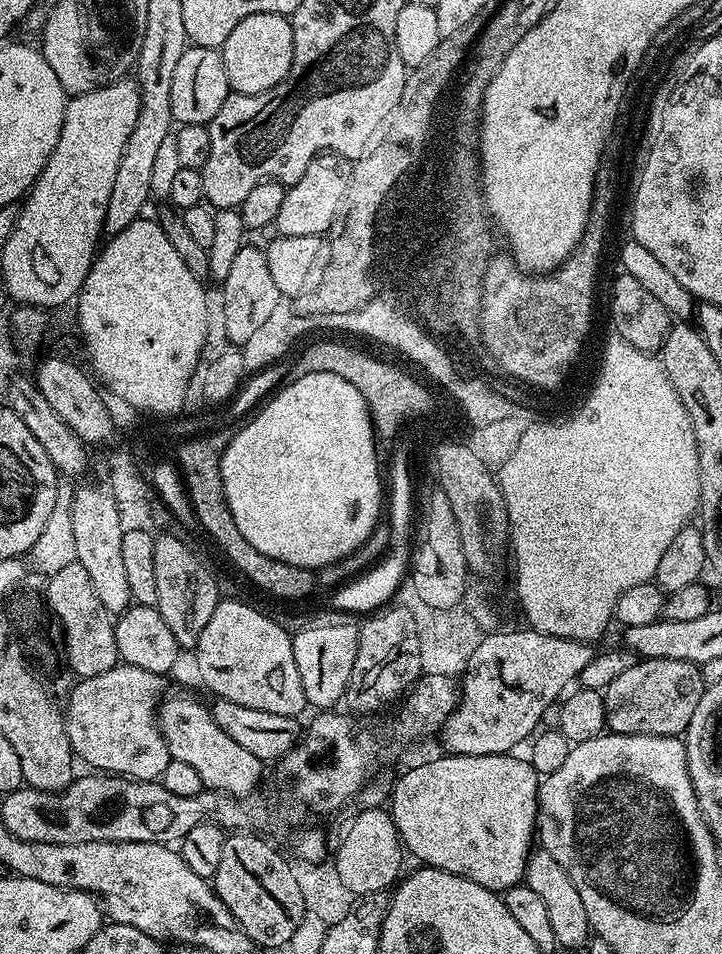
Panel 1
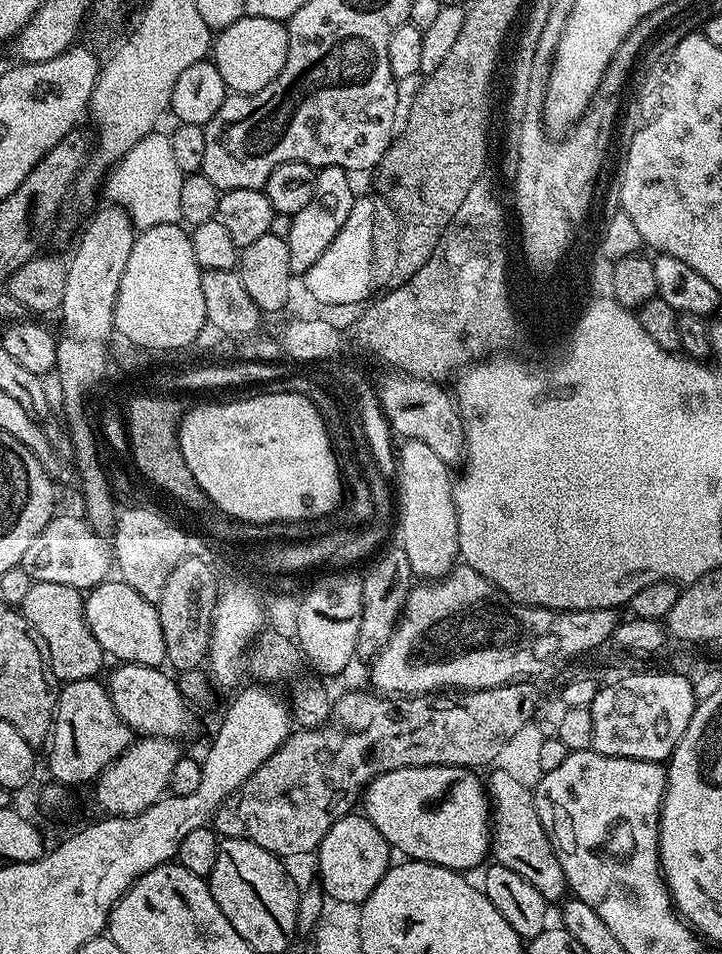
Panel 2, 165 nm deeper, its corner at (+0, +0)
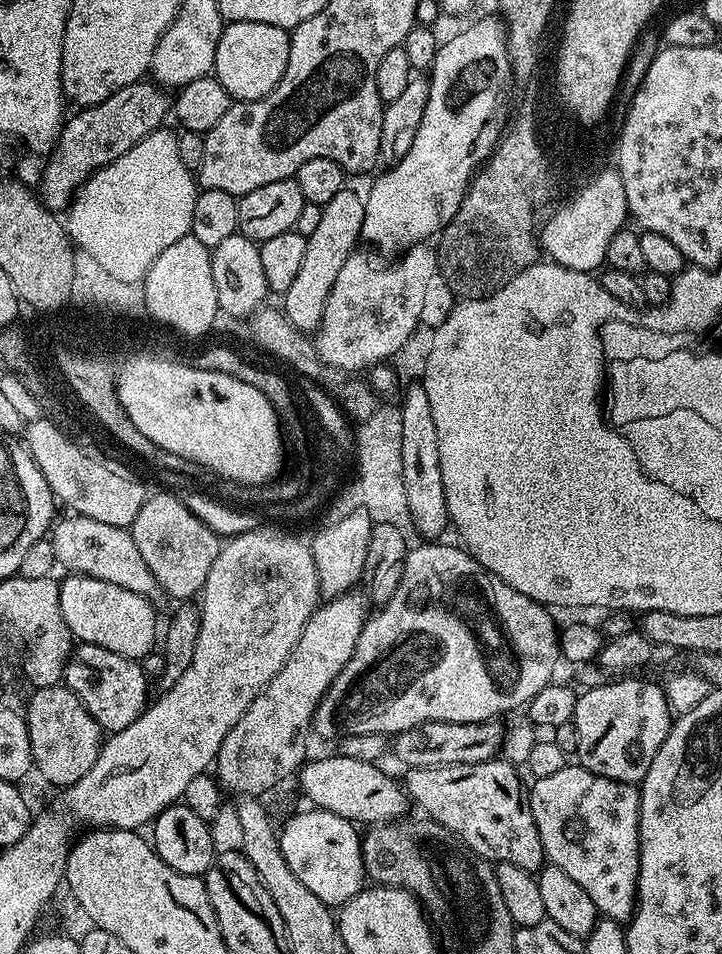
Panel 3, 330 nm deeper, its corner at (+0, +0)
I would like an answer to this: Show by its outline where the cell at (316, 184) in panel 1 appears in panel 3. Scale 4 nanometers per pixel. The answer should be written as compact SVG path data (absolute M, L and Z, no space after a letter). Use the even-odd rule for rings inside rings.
M345 186L322 207L317 229L314 234L307 236L306 254L302 258L302 267L298 269L294 282L290 282L290 290L282 293L284 317L298 331L305 334L315 333L319 328L323 320L327 296L330 294L331 287L334 286L338 270L342 269L346 260L357 251L362 240L360 231L364 221L364 196L361 193L351 192L351 187Z

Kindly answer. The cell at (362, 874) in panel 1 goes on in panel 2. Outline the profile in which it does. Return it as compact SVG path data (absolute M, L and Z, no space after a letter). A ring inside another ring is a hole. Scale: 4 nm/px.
M349 814L342 817L338 822L334 822L334 826L330 826L330 830L326 830L326 838L322 838L319 848L317 848L315 851L318 884L321 884L321 886L324 887L324 892L326 895L328 895L327 899L332 902L346 902L347 904L354 904L357 906L363 904L364 899L366 899L366 897L368 897L368 895L374 890L374 886L378 886L378 882L388 873L390 867L388 852L390 853L390 845L386 842L386 838L382 838L382 834L378 834L378 830L368 821L367 816L363 814Z

